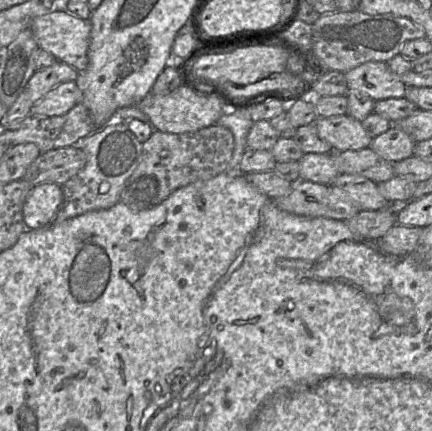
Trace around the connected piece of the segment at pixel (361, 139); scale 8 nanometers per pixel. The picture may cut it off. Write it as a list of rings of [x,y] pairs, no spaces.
[[[349,115],[318,117],[317,120],[312,123],[316,125],[319,137],[332,146],[333,152],[355,151],[368,148],[373,139],[366,133],[361,121]]]

